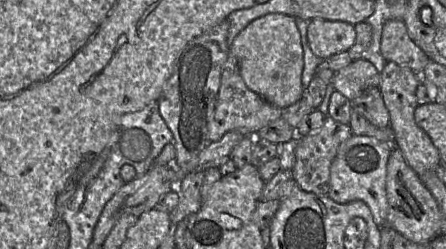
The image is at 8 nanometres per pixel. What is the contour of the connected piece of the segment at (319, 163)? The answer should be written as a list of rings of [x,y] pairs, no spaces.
[[[326,115],[323,126],[306,136],[298,136],[295,150],[295,164],[292,169],[296,184],[306,192],[316,195],[328,195],[330,189],[330,169],[338,148],[345,140],[353,135],[350,125],[342,124]]]

